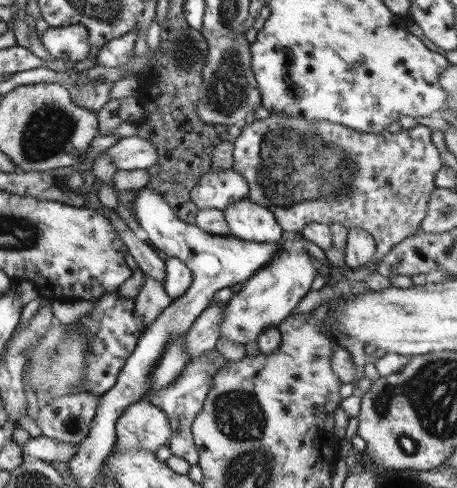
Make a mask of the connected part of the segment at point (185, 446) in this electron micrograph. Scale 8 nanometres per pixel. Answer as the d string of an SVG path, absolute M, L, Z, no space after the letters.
M202 355L193 357L171 384L152 392L151 397L147 398L147 401L159 408L167 418L169 428L171 428L171 439L167 442L167 447L171 451L171 455L183 458L190 466L198 465L198 454L192 442L190 427L195 416L201 411L203 401L210 388L209 380L219 370L216 368L217 365L214 362L214 356L212 358Z

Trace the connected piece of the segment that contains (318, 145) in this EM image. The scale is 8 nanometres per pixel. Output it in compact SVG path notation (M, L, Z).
M283 113L273 114L263 119L254 119L241 127L240 133L232 142L232 169L247 183L245 198L271 212L284 234L299 233L308 222L320 222L328 225L338 222L347 229L359 227L373 237L375 243L374 255L381 258L390 251L391 247L395 247L398 242L415 233L418 230L419 222L425 217L429 195L436 188L434 185L435 173L441 166L438 150L430 139L430 133L431 131L427 127L417 124L415 127L402 129L395 133L381 131L377 134L369 134L327 120L305 120L300 117L287 116Z

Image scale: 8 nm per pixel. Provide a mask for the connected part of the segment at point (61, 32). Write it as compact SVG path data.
M78 24L48 27L39 40L53 59L75 63L85 60L91 48L87 29Z

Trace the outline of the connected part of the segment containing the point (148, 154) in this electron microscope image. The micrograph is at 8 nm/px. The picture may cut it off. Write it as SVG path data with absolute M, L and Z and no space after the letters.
M137 135L120 137L113 146L106 149L106 153L117 170L143 170L150 168L157 160L155 147L148 140L139 138Z

